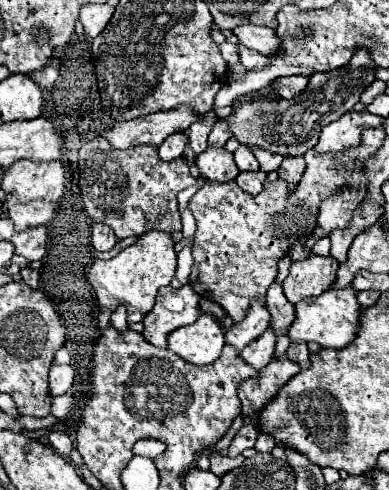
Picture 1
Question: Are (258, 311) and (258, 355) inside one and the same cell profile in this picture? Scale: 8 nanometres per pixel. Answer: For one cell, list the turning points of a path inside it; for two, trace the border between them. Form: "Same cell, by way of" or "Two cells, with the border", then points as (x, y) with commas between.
Two cells, with the border (240, 352), (244, 350), (248, 343), (260, 337), (269, 326)

